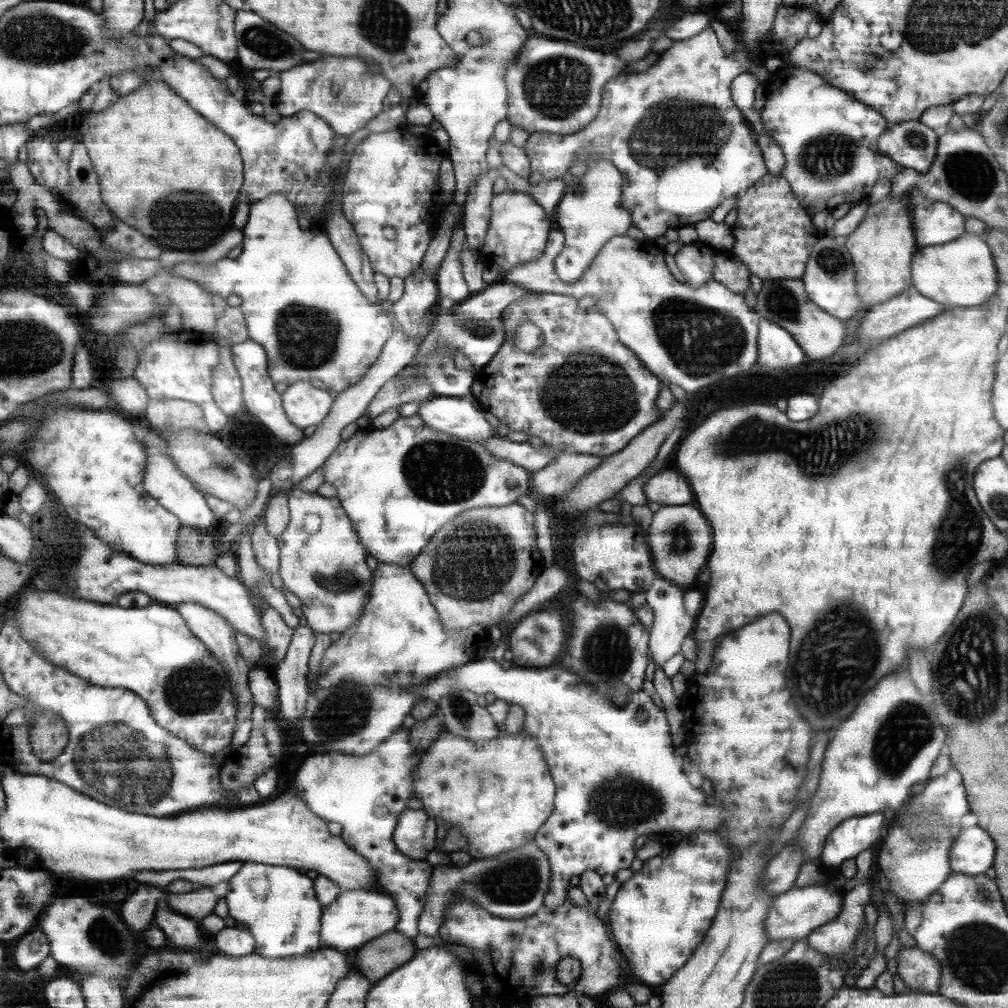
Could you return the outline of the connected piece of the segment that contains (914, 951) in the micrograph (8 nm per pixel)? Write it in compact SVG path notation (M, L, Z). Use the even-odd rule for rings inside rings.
M901 947L895 956L898 961L896 975L904 981L908 991L920 994L938 994L943 977L939 959L920 947Z

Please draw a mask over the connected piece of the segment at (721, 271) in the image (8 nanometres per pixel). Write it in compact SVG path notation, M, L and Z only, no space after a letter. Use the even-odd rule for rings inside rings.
M722 250L712 255L715 262L712 279L720 282L736 293L744 293L751 286L751 270L740 262L730 250Z

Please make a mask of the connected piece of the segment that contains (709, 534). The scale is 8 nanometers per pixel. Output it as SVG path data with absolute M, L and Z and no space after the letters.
M692 505L664 506L654 517L648 530L648 546L655 564L656 573L673 582L679 588L688 588L696 582L698 572L704 568L713 545L714 532L704 518L703 512Z

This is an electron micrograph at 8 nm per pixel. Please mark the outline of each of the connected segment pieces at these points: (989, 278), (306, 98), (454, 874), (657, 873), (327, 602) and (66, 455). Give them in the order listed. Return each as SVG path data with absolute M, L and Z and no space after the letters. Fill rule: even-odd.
M972 233L963 234L946 244L920 247L912 258L914 288L922 296L950 307L973 307L994 296L999 289L998 267L987 241Z
M326 56L324 60L286 70L279 77L281 89L274 101L282 117L288 118L303 110L312 111L325 119L340 136L350 136L364 129L380 114L382 102L393 87L384 76L370 74L369 66L360 58Z
M531 840L520 848L490 858L474 858L465 867L451 862L431 867L431 875L427 904L419 918L419 933L424 936L436 936L443 925L446 907L463 898L476 901L498 918L517 921L530 918L543 907L544 893L551 880L551 863L544 851Z
M694 831L672 848L662 849L660 854L643 861L643 870L621 884L606 917L615 944L628 960L634 976L648 987L664 986L682 966L691 960L692 954L702 944L711 928L718 905L722 902L726 886L731 848L719 834L712 831Z
M293 486L288 490L288 502L290 512L290 522L286 530L277 536L279 544L279 575L283 580L283 585L302 600L299 614L306 616L309 628L312 628L316 634L344 633L363 616L365 606L369 604L371 594L372 578L375 578L374 572L366 564L366 548L356 533L355 526L351 522L350 516L344 508L340 506L338 498L324 498L318 496L318 493L304 492L298 486ZM314 514L320 518L320 526L314 534L306 532L304 521L307 516Z
M67 406L54 409L41 420L39 430L28 443L24 459L31 468L43 472L52 492L60 499L74 522L84 522L109 546L139 562L152 566L176 565L176 544L183 527L179 518L148 495L144 487L146 452L146 446L134 438L132 424L124 420L124 414Z

